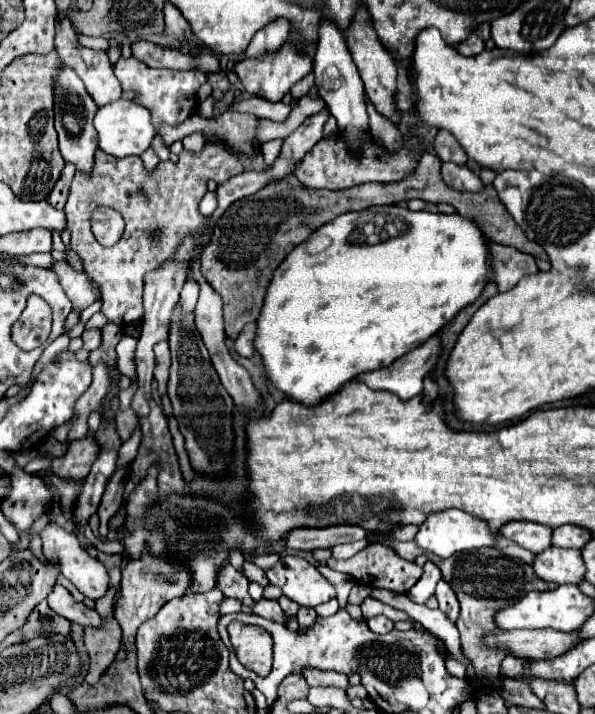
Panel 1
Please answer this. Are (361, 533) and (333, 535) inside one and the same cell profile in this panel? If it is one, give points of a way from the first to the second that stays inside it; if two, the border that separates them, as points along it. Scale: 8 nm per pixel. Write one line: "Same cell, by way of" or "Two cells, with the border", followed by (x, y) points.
Same cell, by way of (347, 529)

